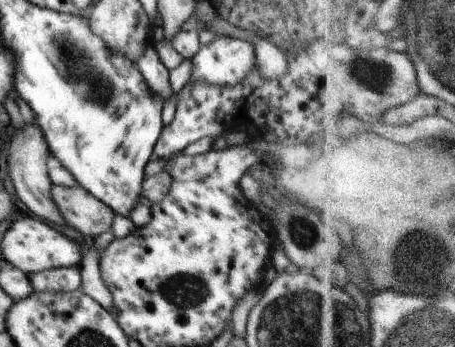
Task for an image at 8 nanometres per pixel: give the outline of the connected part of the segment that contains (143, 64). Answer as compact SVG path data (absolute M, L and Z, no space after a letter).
M150 45L144 50L144 54L136 60L135 65L146 79L148 86L160 95L163 102L171 99L174 92L170 86L170 80L168 80L169 70L160 62L153 46Z

